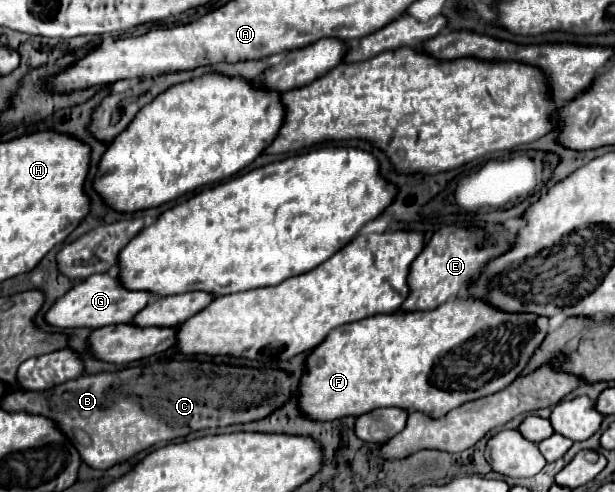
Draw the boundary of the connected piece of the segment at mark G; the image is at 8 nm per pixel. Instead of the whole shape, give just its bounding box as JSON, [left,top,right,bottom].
[46,274,152,328]

